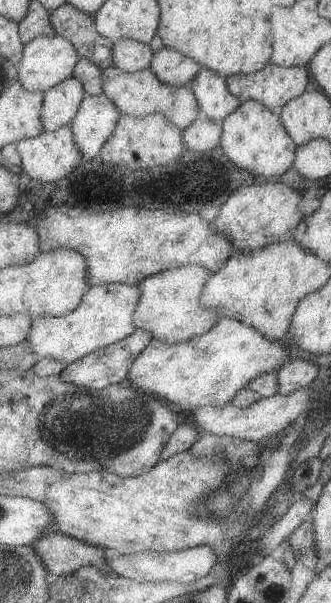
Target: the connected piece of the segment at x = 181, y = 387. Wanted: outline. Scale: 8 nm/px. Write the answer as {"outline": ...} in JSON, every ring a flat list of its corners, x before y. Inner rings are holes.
{"outline":[[217,317,208,332,190,340,168,344,151,338,129,366,128,378,134,387,157,396,181,414,202,406,220,408,254,376,278,369,288,358,288,343,288,338,266,340,252,326]]}

